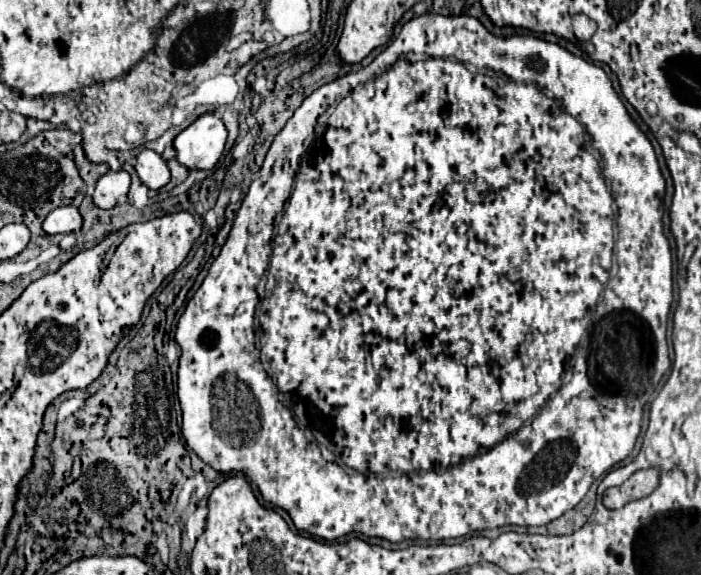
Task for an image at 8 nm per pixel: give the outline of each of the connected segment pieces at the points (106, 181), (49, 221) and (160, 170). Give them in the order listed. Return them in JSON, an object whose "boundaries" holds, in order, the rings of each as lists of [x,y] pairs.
{"boundaries":[[[[108,171],[100,177],[94,189],[94,203],[100,209],[112,209],[130,189],[130,175],[126,171]]],[[[64,205],[54,209],[42,223],[44,231],[48,235],[58,235],[58,233],[72,233],[82,227],[82,215],[76,207]]],[[[142,149],[140,155],[136,157],[136,173],[138,173],[140,181],[148,189],[154,189],[154,191],[162,189],[170,181],[170,169],[168,169],[166,161],[150,149]]]]}

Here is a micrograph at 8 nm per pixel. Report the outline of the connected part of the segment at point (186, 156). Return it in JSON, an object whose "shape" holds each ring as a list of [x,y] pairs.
{"shape":[[[214,113],[200,115],[176,139],[176,159],[188,169],[212,169],[224,153],[228,131]]]}

